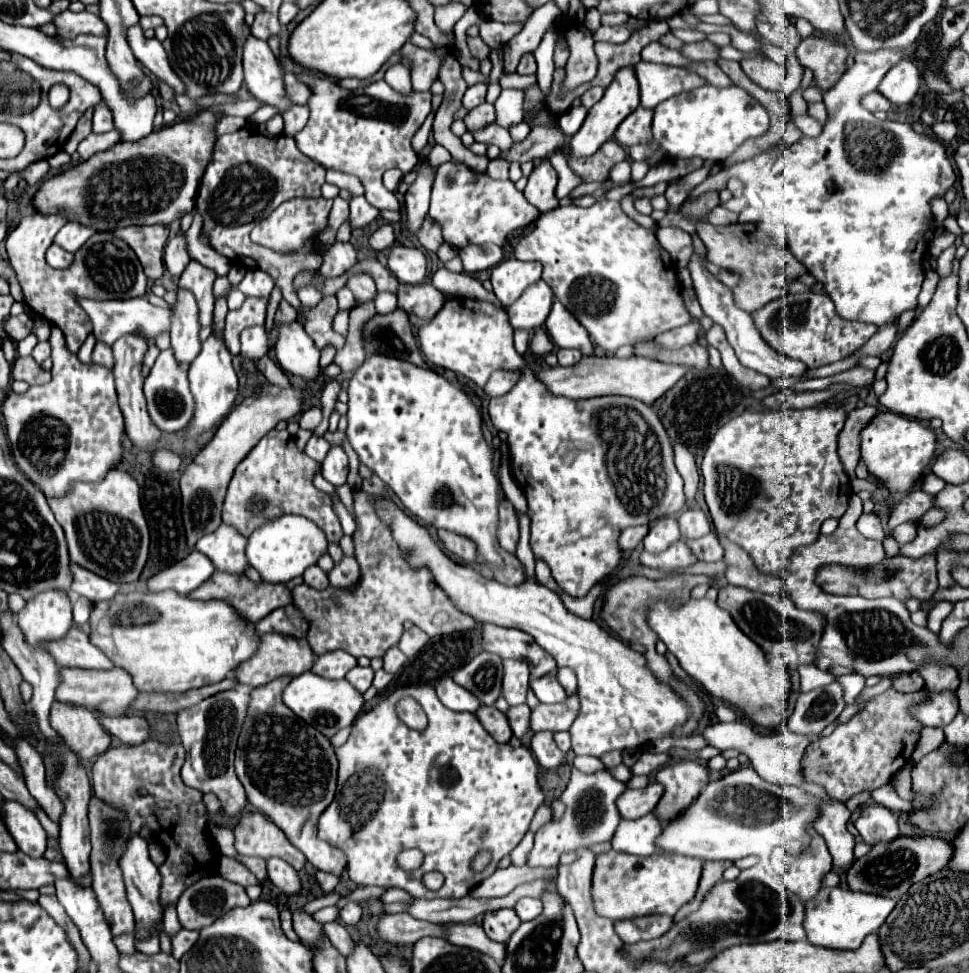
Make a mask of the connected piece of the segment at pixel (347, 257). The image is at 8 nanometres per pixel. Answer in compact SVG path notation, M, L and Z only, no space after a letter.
M334 242L322 256L322 260L324 262L320 266L320 274L326 278L334 278L342 276L358 262L358 252L350 242Z

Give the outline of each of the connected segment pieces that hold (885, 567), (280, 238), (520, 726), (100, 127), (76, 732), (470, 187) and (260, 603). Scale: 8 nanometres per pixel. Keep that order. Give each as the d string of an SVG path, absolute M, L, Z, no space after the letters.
M936 552L924 554L920 558L906 558L902 554L884 558L876 566L868 568L854 568L844 564L822 564L820 570L816 570L816 584L830 594L850 594L850 596L862 596L862 598L884 598L892 596L900 602L908 598L916 598L920 602L930 600L938 590L938 572L936 572Z
M292 198L292 200L286 200L282 206L278 206L268 218L260 220L250 238L252 242L264 246L264 248L270 248L270 250L276 250L280 254L294 254L298 252L298 248L306 246L306 242L314 236L314 234L320 234L324 232L324 229L328 225L328 217L333 205L332 199L326 198L314 198L314 200L308 200L308 208L306 208L306 198Z
M528 704L510 706L506 716L508 716L510 728L512 728L516 738L522 738L530 730L530 726L528 726L528 722L530 722L530 708L528 708Z
M102 100L96 104L94 108L94 122L92 122L92 132L94 134L102 134L102 132L110 132L114 128L114 118L112 118L112 110L108 108L108 104Z
M64 702L52 704L50 726L60 738L72 748L80 760L94 760L110 748L110 734L100 722L96 722L94 712L88 708L68 706Z
M454 160L440 164L436 170L428 214L444 228L444 242L454 248L468 244L504 246L510 230L530 226L540 216L536 206L532 206L510 180L492 180L486 172L478 174Z
M214 572L212 578L208 578L208 582L204 582L204 586L198 586L196 590L192 590L192 594L188 594L188 598L194 598L194 600L224 600L240 616L244 616L244 620L248 620L250 624L256 624L258 620L262 620L266 614L270 614L272 610L276 610L280 606L292 604L290 590L284 584L270 584L270 582L256 584L250 578L246 578L244 574L226 574L226 572Z

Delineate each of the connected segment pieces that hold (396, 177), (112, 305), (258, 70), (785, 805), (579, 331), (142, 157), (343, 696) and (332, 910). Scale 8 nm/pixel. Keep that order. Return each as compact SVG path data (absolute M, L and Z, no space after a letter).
M392 168L392 170L388 170L388 172L384 174L384 186L386 186L390 192L394 192L394 190L398 188L398 184L400 184L400 178L402 178L402 172L396 170L396 168Z
M144 296L140 298L128 298L128 300L92 300L92 298L76 298L76 302L82 306L82 310L88 314L92 326L94 326L94 336L96 340L102 340L106 344L114 344L116 338L124 334L132 334L134 330L142 328L142 334L152 342L162 330L170 328L170 318L172 312L152 306Z
M248 36L244 42L244 82L250 94L270 106L276 106L280 112L286 112L292 102L284 94L284 80L278 68L276 56L268 48L266 40Z
M746 766L718 780L708 782L684 812L680 812L678 818L674 818L662 828L662 834L656 838L656 846L670 854L682 854L700 860L732 860L732 862L752 854L760 856L762 852L770 852L776 846L782 846L788 854L800 854L800 850L808 846L806 828L814 824L818 810L820 810L818 802L814 798L808 798L808 794L804 794L802 790L796 790L794 786L784 788L770 784L762 780L750 766Z
M556 300L546 320L546 328L558 348L576 348L582 356L594 356L594 344L584 326L580 326L580 322L576 322L576 318L572 318L572 314L568 314L568 310L564 310Z
M200 112L194 120L176 122L168 128L148 134L146 138L140 138L138 142L118 142L112 148L98 152L84 162L70 166L66 172L44 180L32 198L32 206L40 214L62 214L66 220L88 226L94 232L112 232L116 228L126 228L132 224L170 224L174 220L180 220L184 214L194 210L196 190L204 174L204 166L208 166L208 158L212 156L212 146L216 142L212 132L214 122L214 114Z
M304 672L304 674L292 678L292 682L282 692L282 700L296 716L300 716L304 722L314 726L316 730L320 730L326 738L332 738L338 730L350 726L356 720L356 716L364 704L362 694L358 690L354 690L354 686L348 680L344 680L344 678L326 680L314 672Z
M336 906L325 907L313 913L312 917L321 924L325 924L336 920L339 911L340 910Z

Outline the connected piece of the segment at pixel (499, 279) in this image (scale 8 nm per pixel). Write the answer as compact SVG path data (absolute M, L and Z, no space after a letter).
M510 258L494 266L490 282L494 286L494 294L500 298L504 306L510 306L520 294L536 280L540 280L542 264L540 262L522 262L518 258Z

